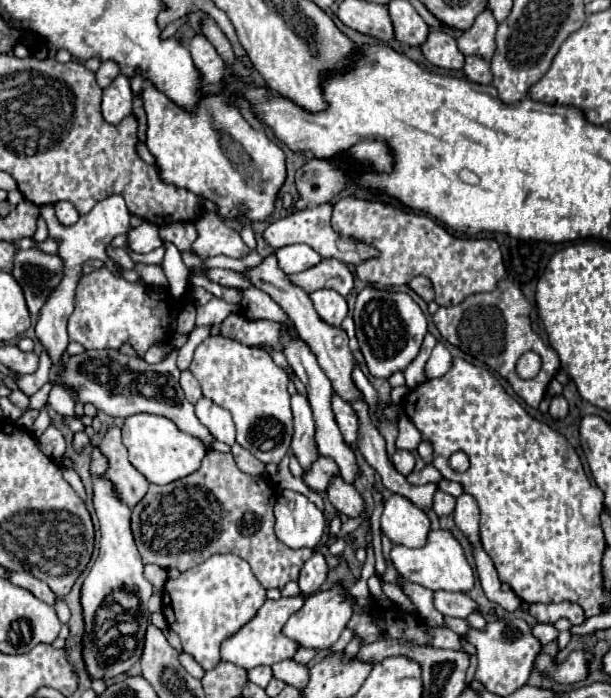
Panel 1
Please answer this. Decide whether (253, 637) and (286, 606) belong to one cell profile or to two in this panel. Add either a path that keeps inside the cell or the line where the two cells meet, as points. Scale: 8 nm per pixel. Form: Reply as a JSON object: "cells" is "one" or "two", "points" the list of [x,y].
{"cells":"one","points":[[269,625]]}

